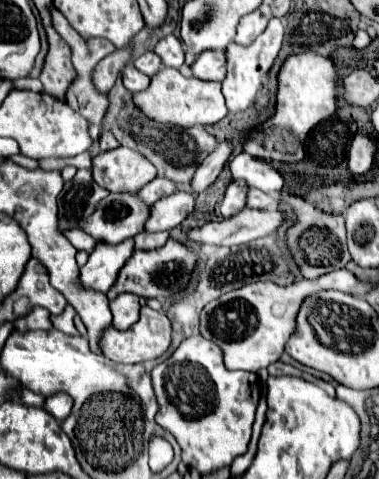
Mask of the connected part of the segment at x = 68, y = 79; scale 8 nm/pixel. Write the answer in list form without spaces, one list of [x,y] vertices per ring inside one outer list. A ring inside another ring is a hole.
[[[50,19],[42,21],[42,27],[44,27],[46,39],[48,39],[48,55],[44,59],[44,69],[40,73],[40,81],[44,83],[44,93],[64,99],[68,85],[74,81],[70,47],[52,29]]]

